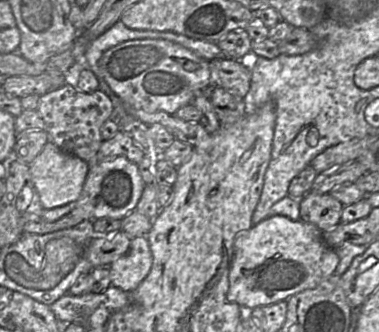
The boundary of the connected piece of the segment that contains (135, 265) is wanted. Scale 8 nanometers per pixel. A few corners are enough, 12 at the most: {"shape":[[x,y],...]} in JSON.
{"shape":[[147,236],[109,265],[111,285],[132,292],[152,263]]}

